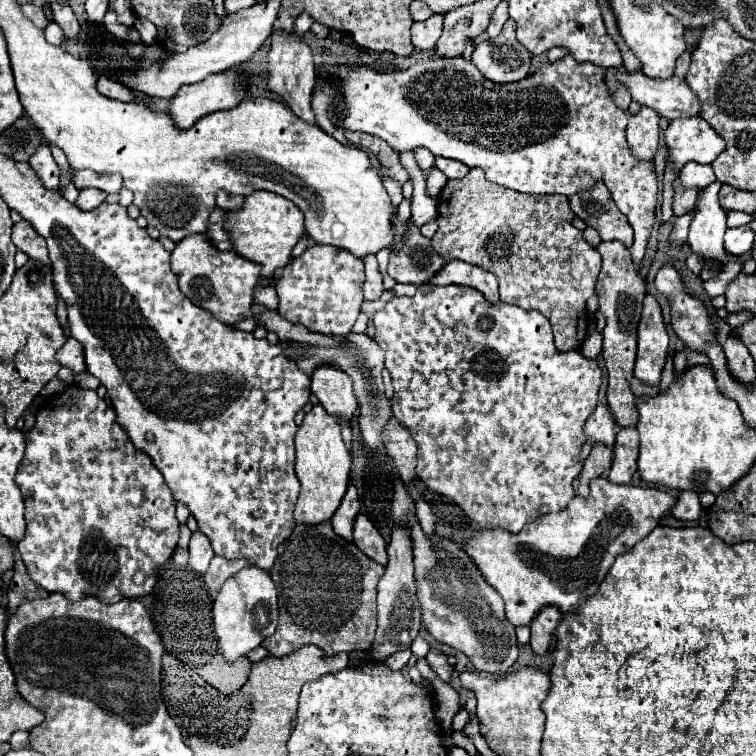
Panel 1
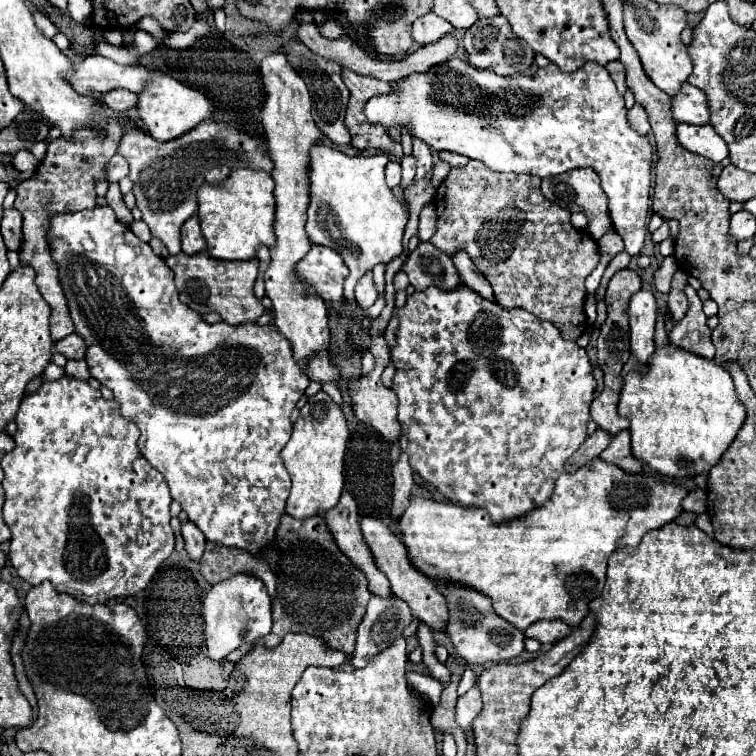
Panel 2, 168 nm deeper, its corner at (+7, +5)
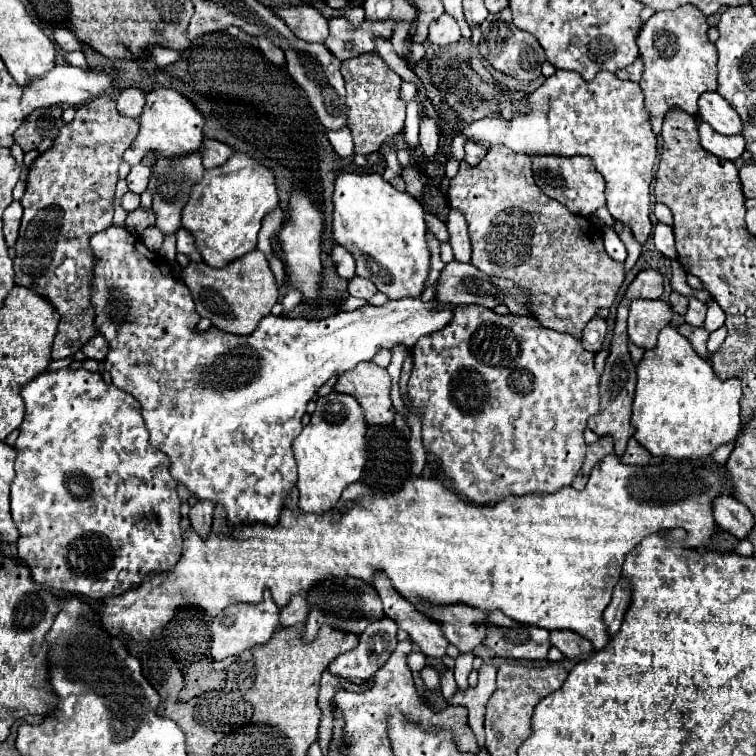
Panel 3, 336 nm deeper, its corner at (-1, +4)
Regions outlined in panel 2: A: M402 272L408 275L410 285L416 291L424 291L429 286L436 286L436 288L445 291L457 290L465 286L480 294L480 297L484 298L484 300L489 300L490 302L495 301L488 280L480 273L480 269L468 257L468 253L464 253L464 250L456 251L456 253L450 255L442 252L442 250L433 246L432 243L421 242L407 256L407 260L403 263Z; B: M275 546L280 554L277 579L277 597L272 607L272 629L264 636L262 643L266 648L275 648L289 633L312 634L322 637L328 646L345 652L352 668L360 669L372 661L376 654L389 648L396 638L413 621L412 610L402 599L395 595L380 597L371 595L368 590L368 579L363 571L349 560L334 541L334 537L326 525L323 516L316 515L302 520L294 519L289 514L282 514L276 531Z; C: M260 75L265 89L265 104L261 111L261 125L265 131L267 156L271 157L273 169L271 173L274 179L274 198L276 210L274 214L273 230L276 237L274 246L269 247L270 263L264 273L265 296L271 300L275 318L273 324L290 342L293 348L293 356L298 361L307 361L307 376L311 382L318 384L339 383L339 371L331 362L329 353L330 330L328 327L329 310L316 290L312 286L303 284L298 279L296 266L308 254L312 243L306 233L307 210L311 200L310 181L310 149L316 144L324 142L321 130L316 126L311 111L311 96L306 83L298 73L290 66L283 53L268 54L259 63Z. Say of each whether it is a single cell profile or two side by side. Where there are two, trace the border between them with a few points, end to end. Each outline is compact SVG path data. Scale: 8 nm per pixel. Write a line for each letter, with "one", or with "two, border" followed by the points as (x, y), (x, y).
A: two, border (451, 255), (459, 277), (465, 285)
B: two, border (371, 595), (362, 618), (357, 625), (354, 647), (348, 658)
C: one

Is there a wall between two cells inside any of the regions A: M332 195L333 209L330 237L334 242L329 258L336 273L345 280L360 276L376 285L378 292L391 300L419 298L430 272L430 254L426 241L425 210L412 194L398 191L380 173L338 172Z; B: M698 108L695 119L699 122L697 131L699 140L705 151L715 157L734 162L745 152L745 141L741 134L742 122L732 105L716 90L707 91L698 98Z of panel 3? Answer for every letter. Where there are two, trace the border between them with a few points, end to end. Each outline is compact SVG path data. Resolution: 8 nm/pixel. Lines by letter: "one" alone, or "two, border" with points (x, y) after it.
A: two, border (334, 243), (339, 244), (351, 255), (354, 260), (354, 272), (356, 275)
B: two, border (699, 122), (707, 122), (717, 132), (722, 134), (740, 134)

